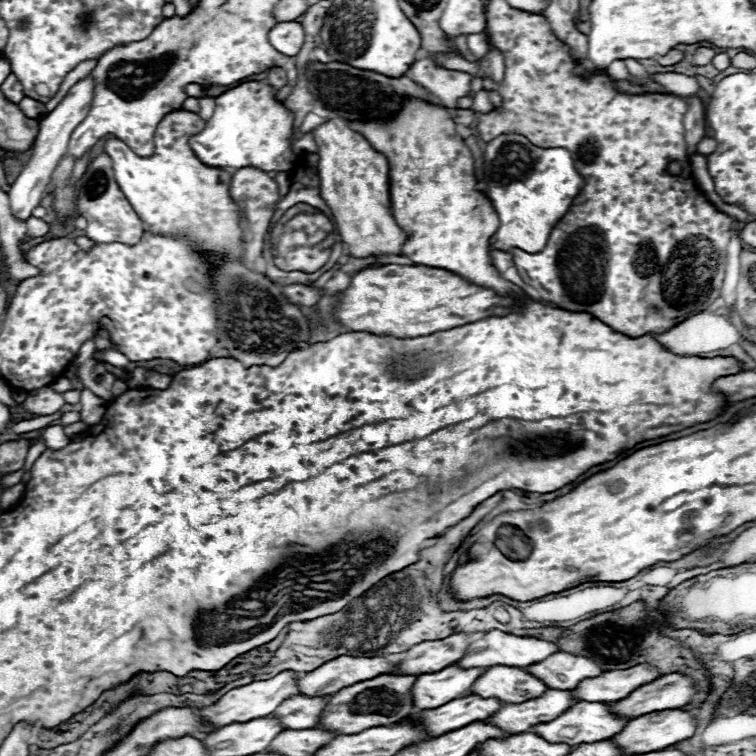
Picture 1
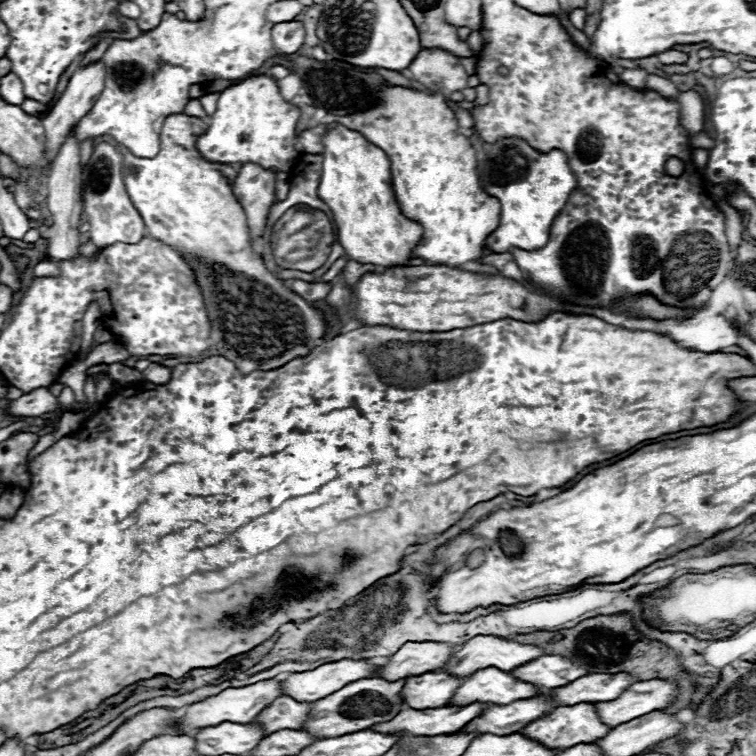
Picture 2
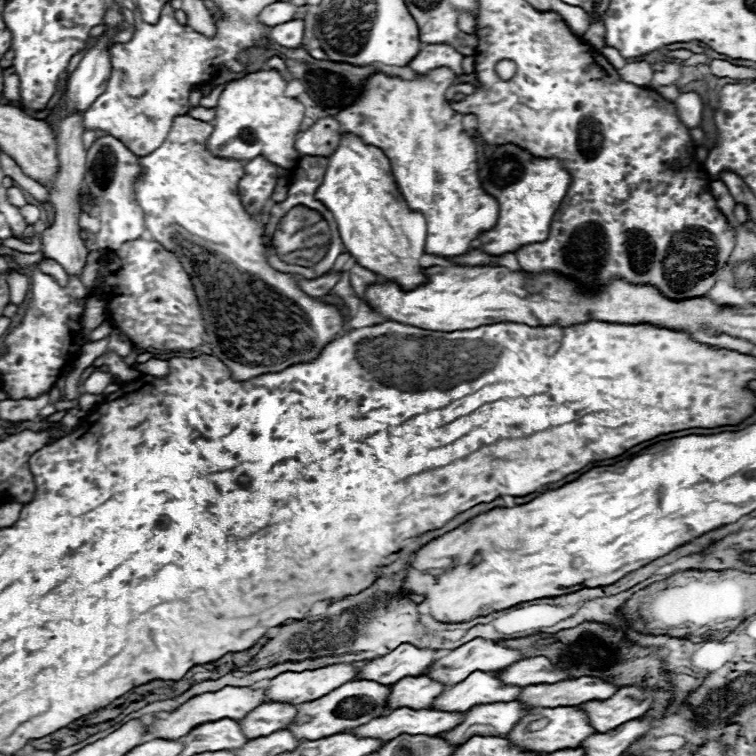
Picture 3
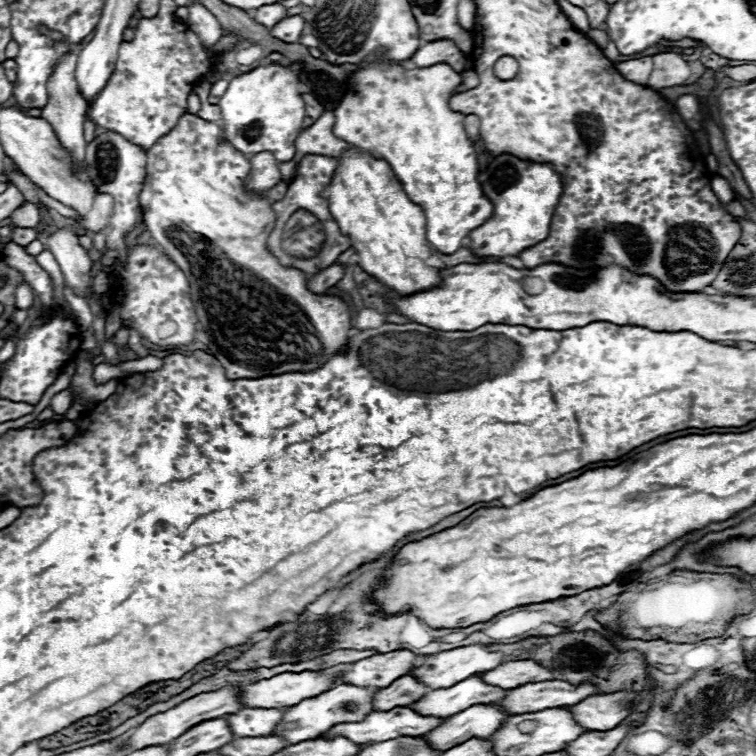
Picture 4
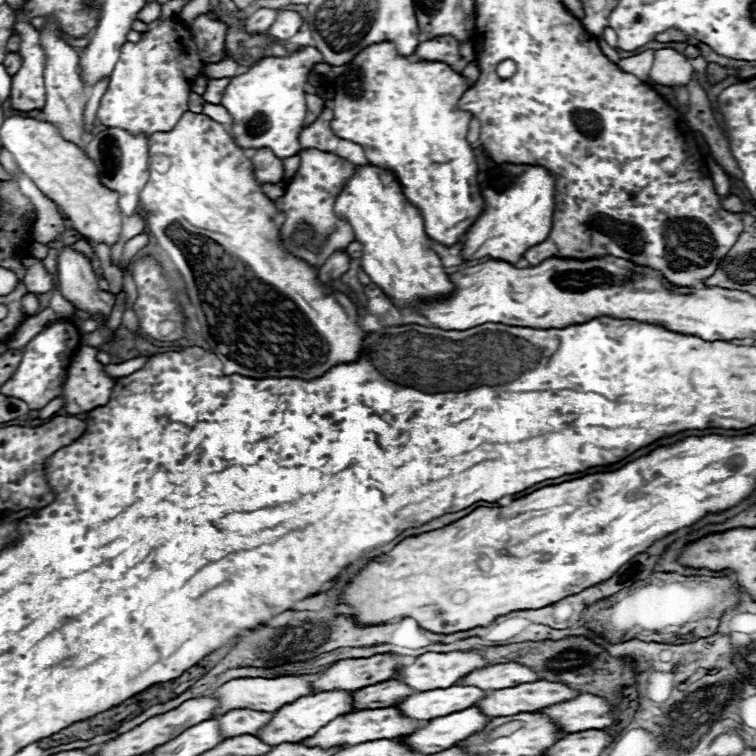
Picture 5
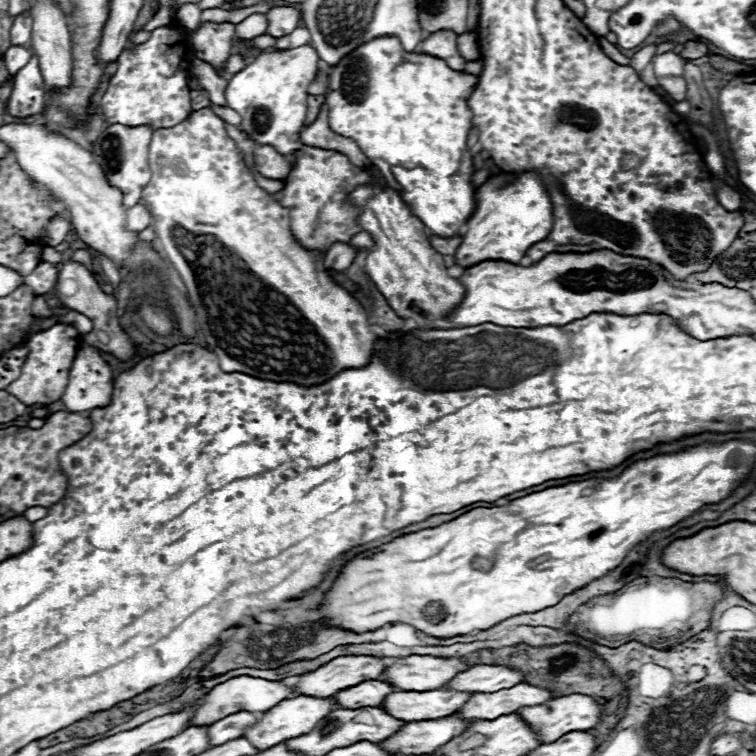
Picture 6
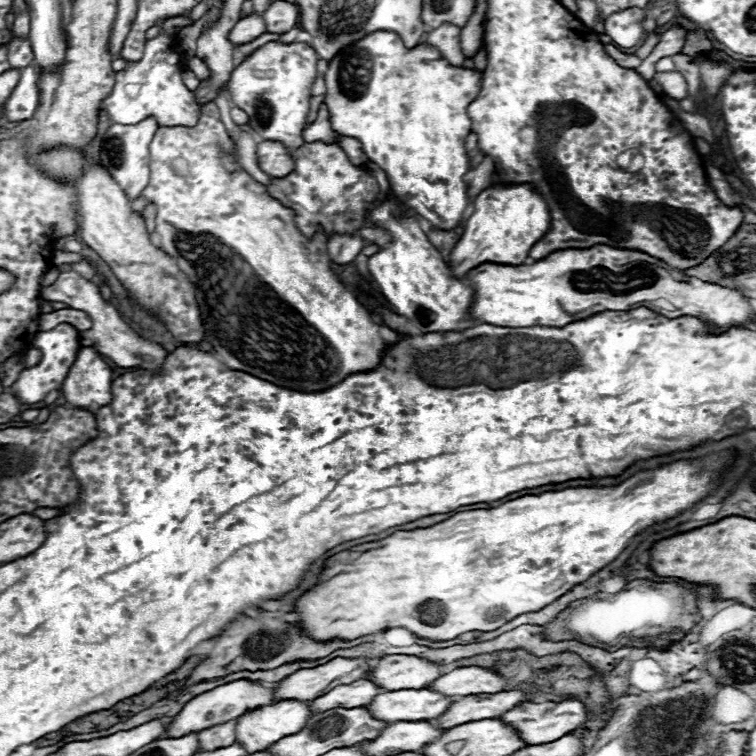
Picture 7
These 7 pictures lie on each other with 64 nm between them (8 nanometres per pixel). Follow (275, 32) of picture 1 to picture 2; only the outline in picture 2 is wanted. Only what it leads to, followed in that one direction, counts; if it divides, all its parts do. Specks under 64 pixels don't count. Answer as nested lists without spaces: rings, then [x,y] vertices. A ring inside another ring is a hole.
[[[292,20],[290,24],[274,24],[272,26],[272,42],[278,52],[294,54],[304,44],[304,24]]]

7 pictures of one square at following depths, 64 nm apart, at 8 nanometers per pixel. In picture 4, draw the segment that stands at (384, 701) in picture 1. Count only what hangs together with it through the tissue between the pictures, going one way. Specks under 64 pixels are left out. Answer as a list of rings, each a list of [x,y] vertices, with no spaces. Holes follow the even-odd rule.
[[[346,684],[334,686],[328,692],[322,692],[314,698],[306,698],[298,704],[286,708],[282,720],[276,724],[272,734],[282,736],[290,744],[298,744],[302,740],[314,740],[338,722],[360,722],[368,712],[374,710],[370,700],[372,700],[372,688],[358,688],[358,686],[346,686]]]

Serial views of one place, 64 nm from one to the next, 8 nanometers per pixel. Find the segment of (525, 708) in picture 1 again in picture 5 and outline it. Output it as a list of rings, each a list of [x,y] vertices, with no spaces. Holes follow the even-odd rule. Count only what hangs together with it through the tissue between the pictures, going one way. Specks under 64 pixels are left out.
[[[472,706],[462,712],[454,712],[454,714],[448,714],[442,718],[428,720],[422,728],[418,728],[410,736],[404,736],[402,740],[416,752],[436,754],[436,752],[442,752],[442,750],[454,746],[456,742],[464,740],[466,736],[480,732],[488,722],[490,722],[490,718],[486,718]]]

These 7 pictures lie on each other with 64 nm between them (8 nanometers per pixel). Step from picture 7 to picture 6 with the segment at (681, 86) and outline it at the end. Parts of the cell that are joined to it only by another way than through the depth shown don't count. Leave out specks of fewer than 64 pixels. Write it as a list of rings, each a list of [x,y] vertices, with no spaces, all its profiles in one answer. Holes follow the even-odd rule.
[[[683,77],[659,78],[658,83],[676,102],[686,98],[686,81]]]

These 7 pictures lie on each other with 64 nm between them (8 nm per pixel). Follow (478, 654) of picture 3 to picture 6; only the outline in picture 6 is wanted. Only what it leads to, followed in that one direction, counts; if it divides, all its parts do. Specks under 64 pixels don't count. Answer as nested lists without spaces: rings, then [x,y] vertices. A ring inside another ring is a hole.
[[[406,656],[396,658],[386,672],[382,672],[380,680],[394,684],[398,690],[436,690],[442,688],[452,676],[470,668],[462,658],[434,658],[434,656]]]

